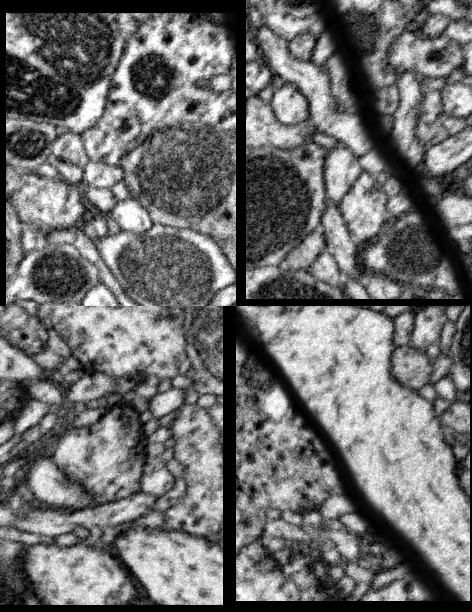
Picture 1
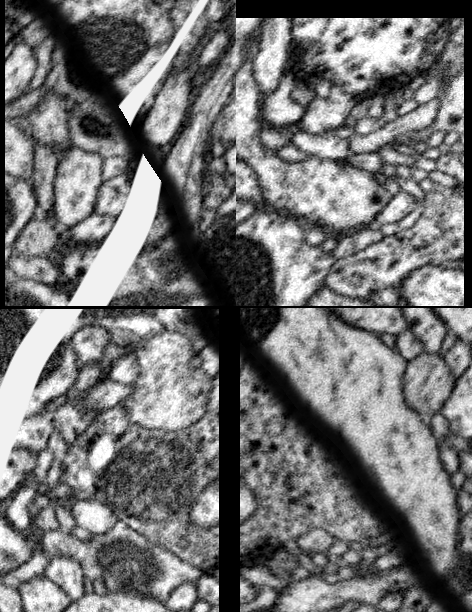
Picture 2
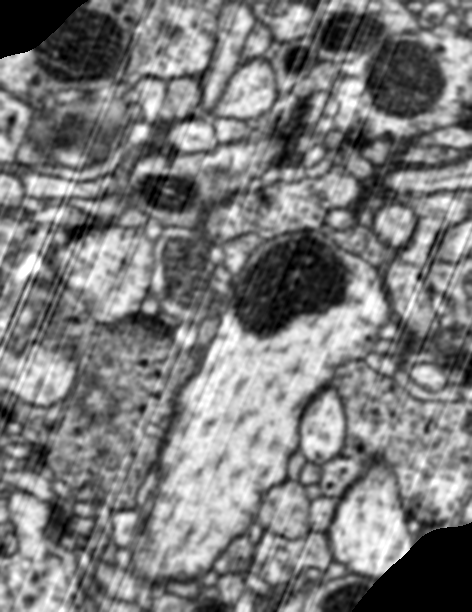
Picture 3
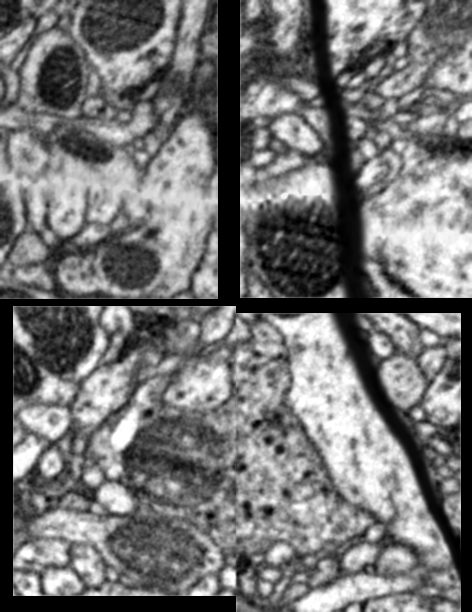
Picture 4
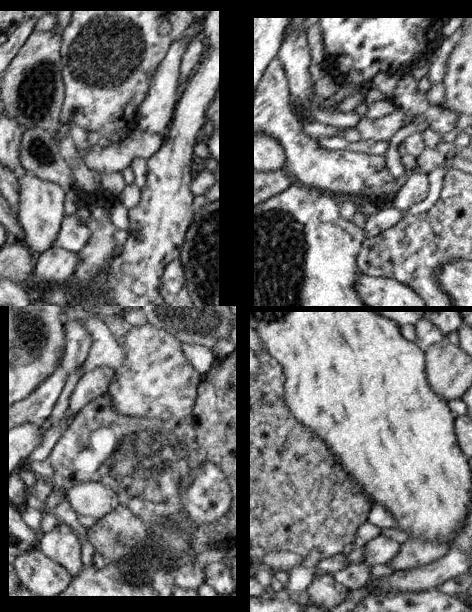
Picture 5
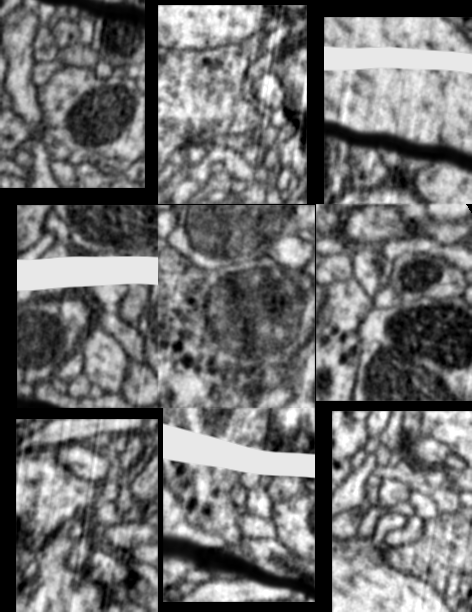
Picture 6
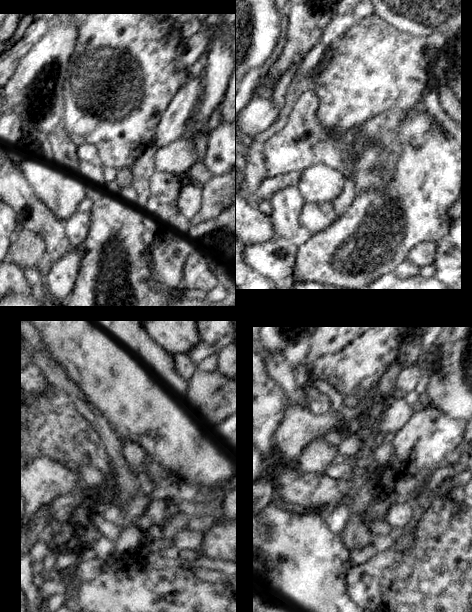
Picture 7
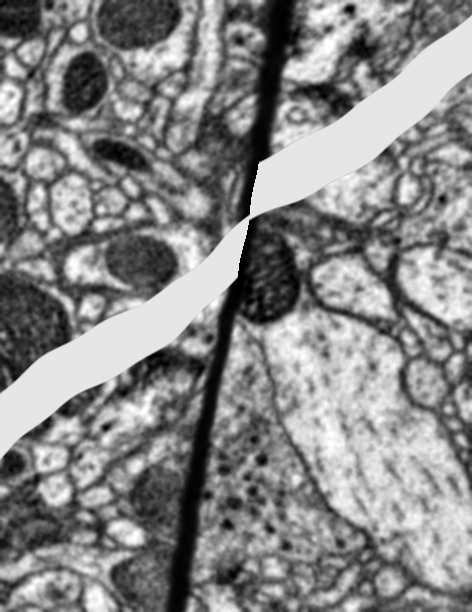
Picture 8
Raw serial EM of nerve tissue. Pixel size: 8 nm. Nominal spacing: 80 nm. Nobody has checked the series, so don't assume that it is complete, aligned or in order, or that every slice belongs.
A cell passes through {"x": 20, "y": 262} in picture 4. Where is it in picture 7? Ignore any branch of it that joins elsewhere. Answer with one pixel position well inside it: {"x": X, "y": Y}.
{"x": 26, "y": 250}

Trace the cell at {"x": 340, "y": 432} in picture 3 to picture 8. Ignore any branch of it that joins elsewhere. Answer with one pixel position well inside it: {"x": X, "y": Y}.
{"x": 342, "y": 283}

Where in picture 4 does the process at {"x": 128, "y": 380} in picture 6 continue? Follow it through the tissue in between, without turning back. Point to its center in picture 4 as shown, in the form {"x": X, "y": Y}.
{"x": 25, "y": 150}

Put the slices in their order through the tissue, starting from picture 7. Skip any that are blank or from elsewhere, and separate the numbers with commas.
7, 3, 5, 2, 4, 8, 6, 1

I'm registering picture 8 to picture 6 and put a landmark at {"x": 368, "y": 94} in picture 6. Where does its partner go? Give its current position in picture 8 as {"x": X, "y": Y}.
{"x": 392, "y": 435}

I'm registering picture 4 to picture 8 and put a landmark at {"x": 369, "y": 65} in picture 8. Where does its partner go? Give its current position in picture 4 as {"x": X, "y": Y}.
{"x": 376, "y": 81}

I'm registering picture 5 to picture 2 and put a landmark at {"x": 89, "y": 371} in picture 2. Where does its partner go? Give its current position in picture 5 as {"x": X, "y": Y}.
{"x": 87, "y": 355}

